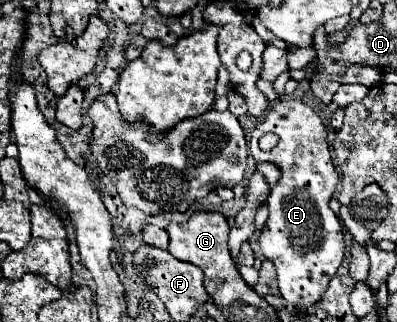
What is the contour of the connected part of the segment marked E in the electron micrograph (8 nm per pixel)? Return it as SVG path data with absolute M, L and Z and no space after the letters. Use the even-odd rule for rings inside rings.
M288 100L277 101L266 114L266 118L256 126L256 130L252 132L252 138L250 138L250 154L254 156L254 160L256 162L272 162L282 172L278 184L272 188L272 192L268 196L270 216L260 232L258 242L260 242L262 254L268 260L272 260L276 266L282 298L292 304L302 304L302 306L312 306L312 304L320 302L320 298L324 296L324 292L328 288L332 274L340 268L340 264L344 260L344 234L340 230L340 222L338 222L336 214L328 208L328 202L332 200L332 196L336 192L340 176L332 164L326 136L328 136L326 126L322 124L320 116L310 106L306 106L300 101ZM266 132L278 134L280 140L278 140L276 148L272 148L272 152L264 154L258 148L258 138Z

